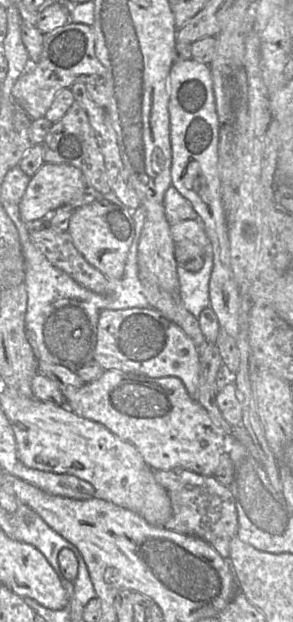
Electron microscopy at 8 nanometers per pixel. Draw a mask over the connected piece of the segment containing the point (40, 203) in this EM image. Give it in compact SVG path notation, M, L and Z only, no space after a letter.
M45 162L39 170L30 177L25 194L19 203L21 219L28 225L41 223L59 207L68 204L79 196L86 187L86 179L82 172L68 164Z

